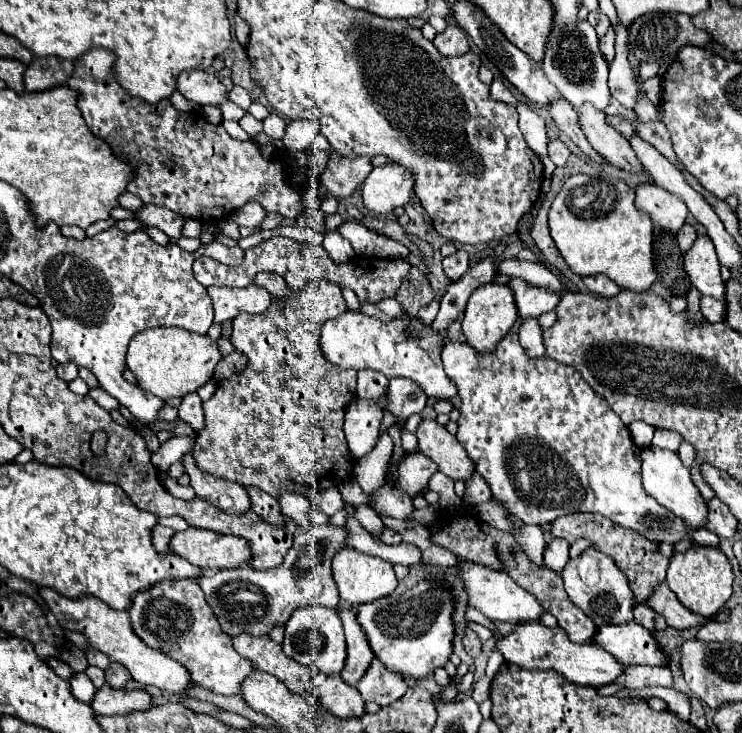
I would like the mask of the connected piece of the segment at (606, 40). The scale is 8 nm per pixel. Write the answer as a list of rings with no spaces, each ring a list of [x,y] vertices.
[[[614,29],[608,31],[602,39],[600,39],[600,49],[604,53],[604,57],[608,59],[608,63],[614,61]]]

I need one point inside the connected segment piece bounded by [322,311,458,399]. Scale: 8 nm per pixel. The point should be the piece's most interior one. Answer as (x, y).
(406, 347)

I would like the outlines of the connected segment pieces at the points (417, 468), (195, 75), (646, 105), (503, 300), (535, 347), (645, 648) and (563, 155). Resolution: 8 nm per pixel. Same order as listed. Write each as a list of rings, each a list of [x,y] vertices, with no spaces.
[[[414,451],[410,455],[404,455],[398,463],[398,483],[400,487],[410,495],[420,495],[426,489],[428,479],[438,471],[432,461],[428,461],[426,455],[420,451]]]
[[[206,71],[180,73],[180,77],[176,79],[176,91],[198,105],[220,105],[228,101],[228,93],[220,79]]]
[[[644,95],[640,97],[640,101],[636,103],[636,113],[638,113],[638,117],[644,121],[644,123],[648,123],[648,121],[654,121],[656,119],[656,111],[654,111],[654,105],[650,103],[650,99],[646,99]]]
[[[486,283],[474,289],[474,293],[470,295],[464,311],[462,329],[468,345],[472,345],[478,351],[492,351],[494,345],[502,339],[502,335],[510,331],[516,319],[518,319],[518,313],[516,313],[516,301],[512,297],[512,289],[500,283]]]
[[[534,317],[522,319],[518,335],[520,335],[520,345],[526,349],[526,353],[530,357],[542,357],[546,353],[544,343],[542,343],[542,329],[538,325],[538,319],[534,319]]]
[[[634,621],[628,625],[600,627],[594,643],[612,653],[624,665],[668,665],[668,655],[652,633]]]
[[[554,139],[554,141],[548,143],[548,157],[552,159],[552,163],[556,167],[564,167],[568,155],[570,155],[570,151],[568,151],[568,147],[560,139]]]

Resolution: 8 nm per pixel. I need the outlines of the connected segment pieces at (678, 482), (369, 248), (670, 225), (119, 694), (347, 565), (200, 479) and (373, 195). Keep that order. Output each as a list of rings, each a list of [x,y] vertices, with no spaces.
[[[646,447],[642,449],[642,481],[644,489],[666,509],[670,509],[676,517],[680,517],[688,529],[702,529],[708,521],[708,501],[700,495],[696,485],[690,479],[688,467],[680,461],[678,453],[660,449],[660,447]]]
[[[346,221],[338,233],[348,239],[352,243],[352,249],[356,251],[358,257],[408,257],[410,249],[400,243],[400,241],[394,241],[386,235],[380,235],[380,233],[374,233],[370,229],[366,229],[362,223],[358,221]]]
[[[642,183],[636,187],[636,207],[650,213],[652,223],[660,225],[662,229],[670,229],[676,233],[688,215],[688,207],[680,197],[660,189],[654,183]]]
[[[104,685],[100,691],[96,691],[90,707],[98,715],[120,715],[120,713],[132,713],[132,711],[144,711],[152,709],[154,699],[144,691],[120,691]]]
[[[344,547],[342,551],[338,551],[332,559],[332,571],[334,571],[334,581],[336,587],[340,591],[340,599],[344,599],[350,605],[362,605],[362,603],[372,603],[376,599],[388,597],[396,585],[398,579],[394,575],[394,565],[380,559],[380,557],[372,557],[372,555],[364,555],[358,553],[352,547]]]
[[[192,453],[182,455],[182,465],[198,497],[210,499],[218,509],[226,513],[244,513],[246,509],[250,509],[250,497],[240,485],[232,485],[232,481],[224,481],[220,477],[212,477],[212,473],[204,473],[202,469],[198,469]]]
[[[388,161],[382,167],[374,167],[362,185],[364,205],[372,213],[390,213],[396,207],[410,203],[414,191],[412,171]]]

